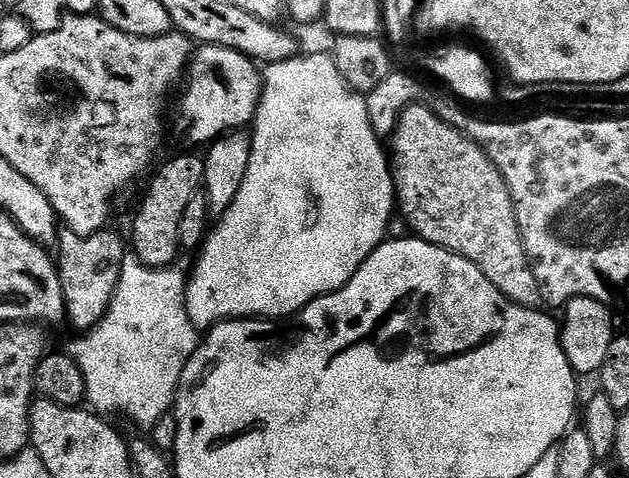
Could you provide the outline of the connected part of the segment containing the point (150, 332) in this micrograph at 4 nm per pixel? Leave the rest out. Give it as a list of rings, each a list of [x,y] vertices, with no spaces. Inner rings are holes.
[[[127,254],[121,263],[119,286],[116,287],[107,314],[84,335],[87,337],[79,338],[67,347],[67,354],[85,375],[85,399],[90,409],[101,414],[118,412],[149,430],[174,407],[183,370],[201,341],[199,330],[191,322],[186,310],[186,275],[177,270],[173,266],[147,267],[137,256]]]

